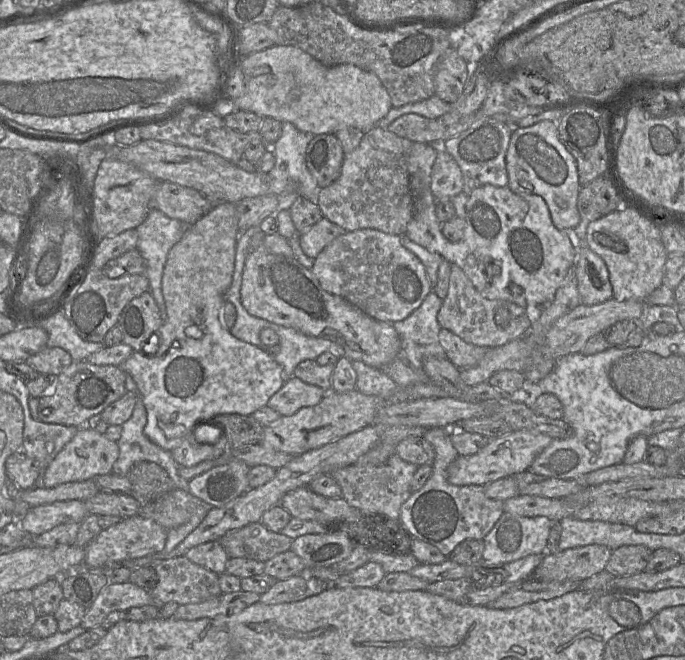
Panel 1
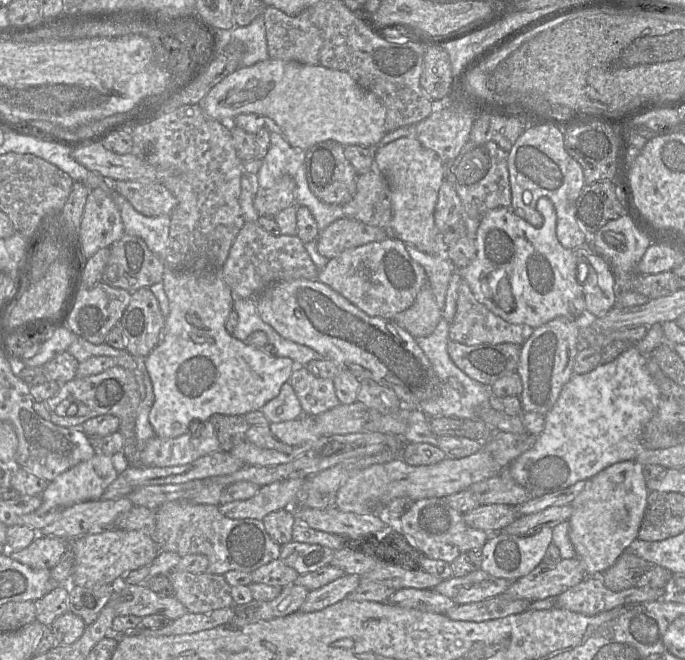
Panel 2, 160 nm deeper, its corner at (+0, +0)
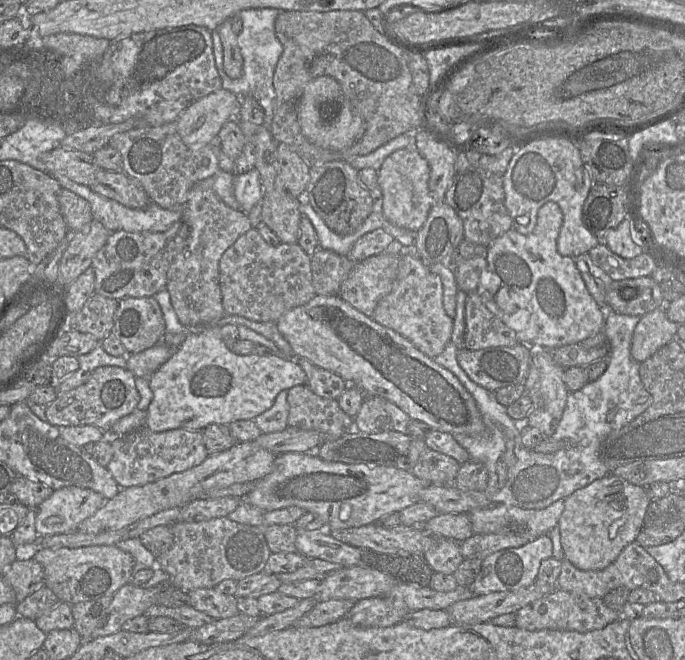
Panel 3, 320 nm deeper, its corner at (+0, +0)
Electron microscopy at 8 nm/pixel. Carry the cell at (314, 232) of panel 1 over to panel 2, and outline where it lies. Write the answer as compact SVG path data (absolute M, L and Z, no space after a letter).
M341 218L319 232L316 239L317 251L320 255L331 259L346 249L383 241L389 234L386 230L376 226Z

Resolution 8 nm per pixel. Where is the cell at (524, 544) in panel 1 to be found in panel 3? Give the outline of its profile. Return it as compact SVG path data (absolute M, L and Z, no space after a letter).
M548 535L518 548L503 549L482 560L482 568L471 590L474 596L484 596L494 592L516 591L535 583L541 562L552 557L552 542Z

